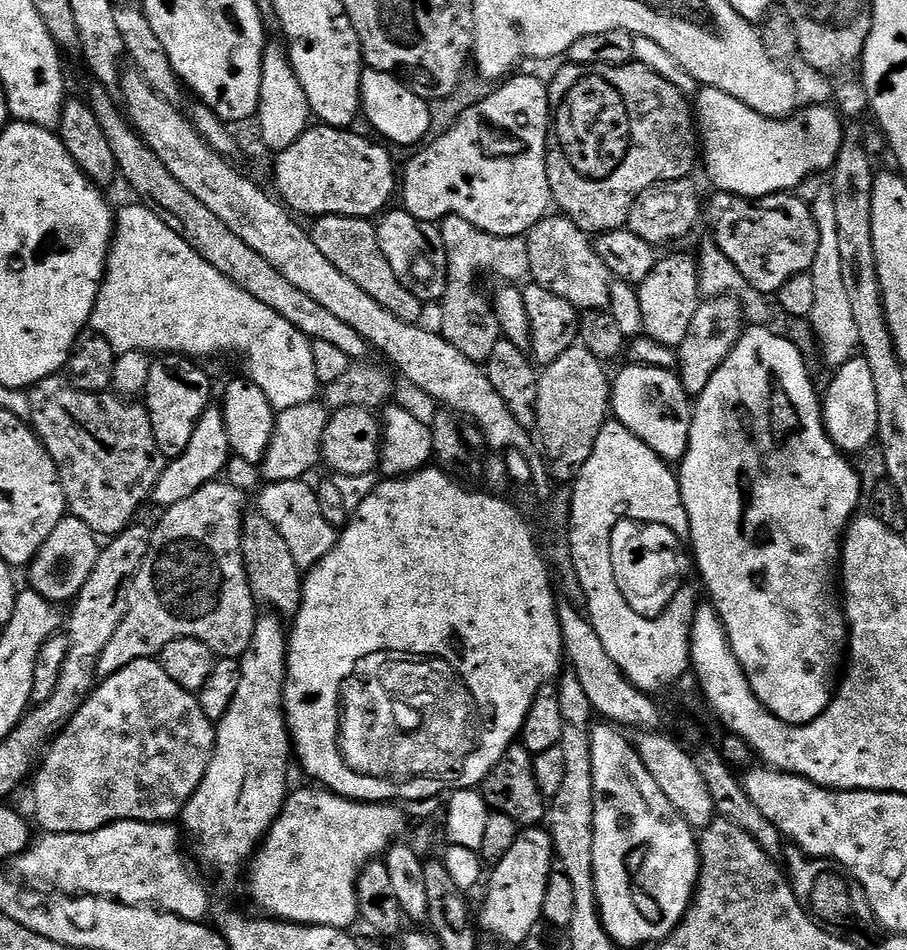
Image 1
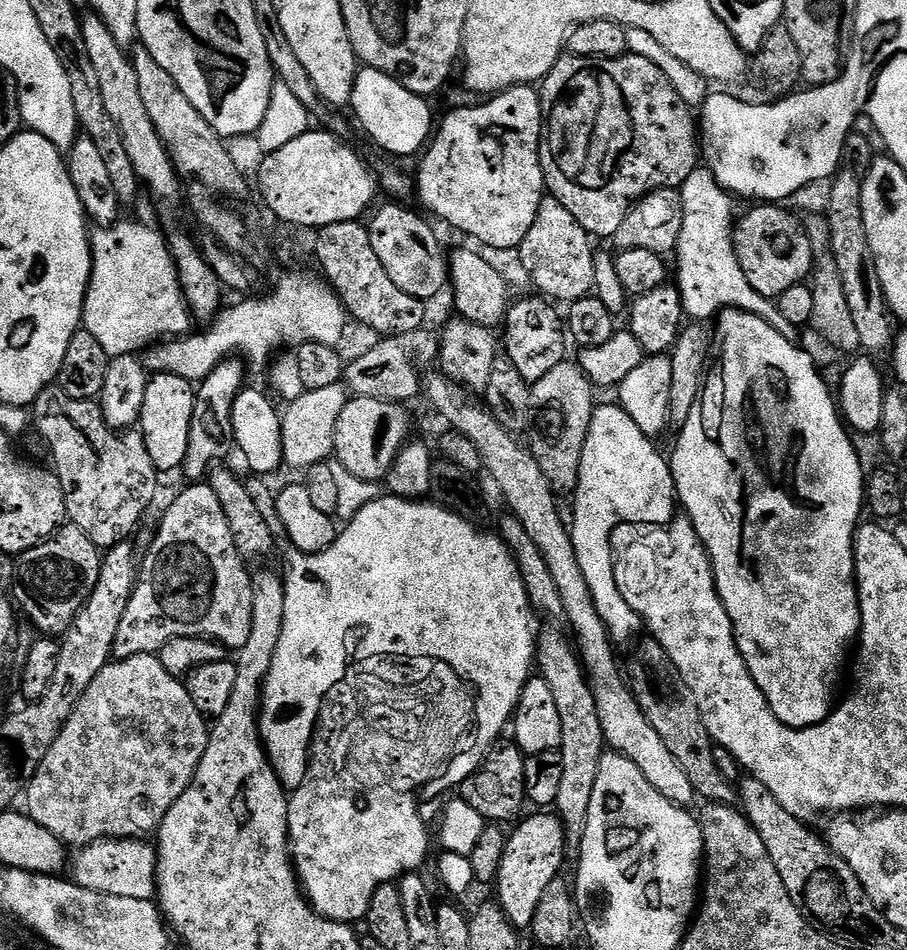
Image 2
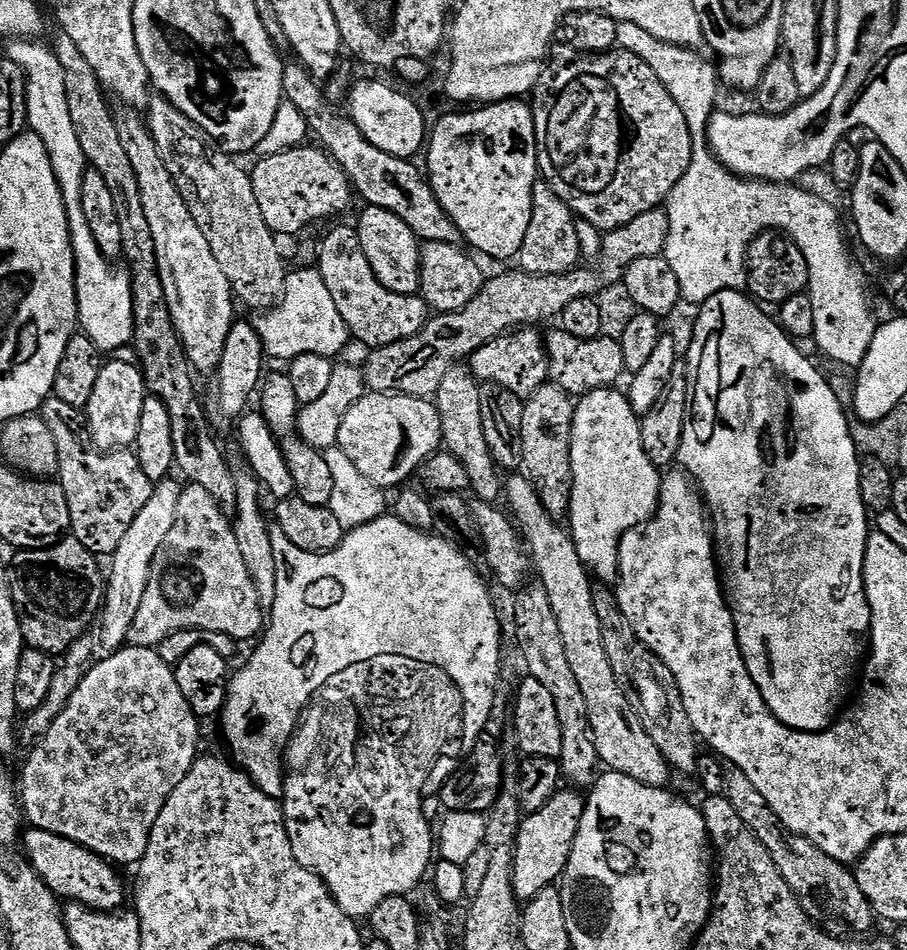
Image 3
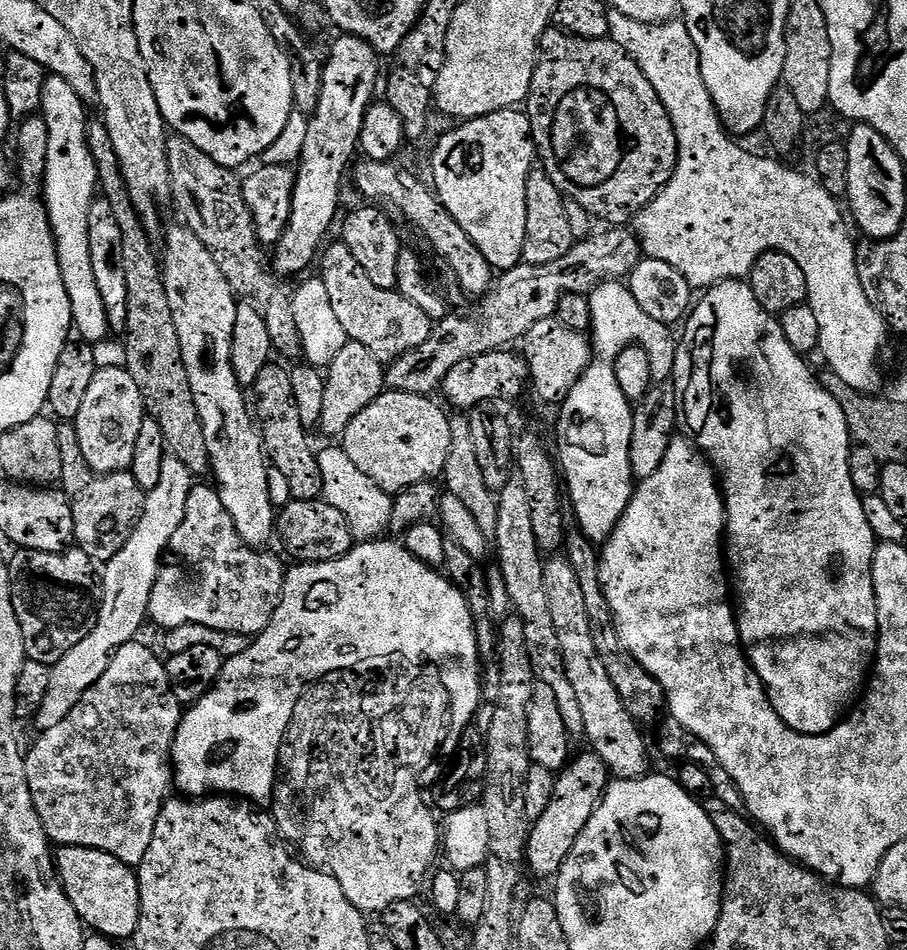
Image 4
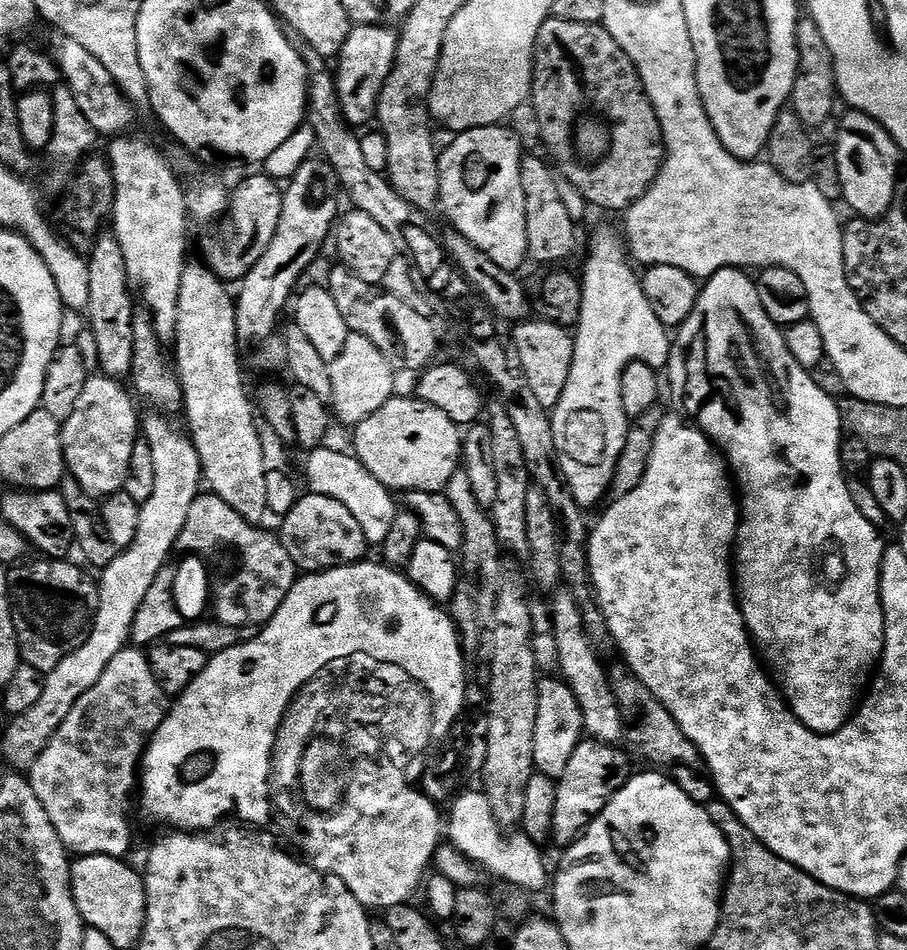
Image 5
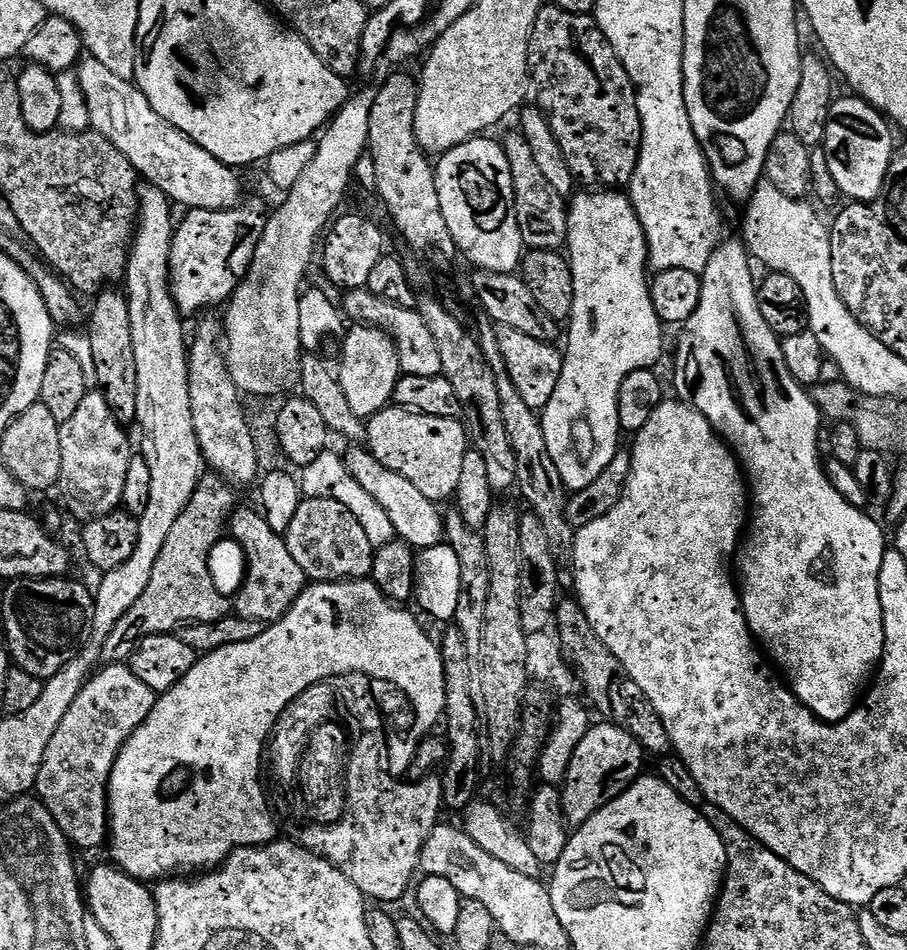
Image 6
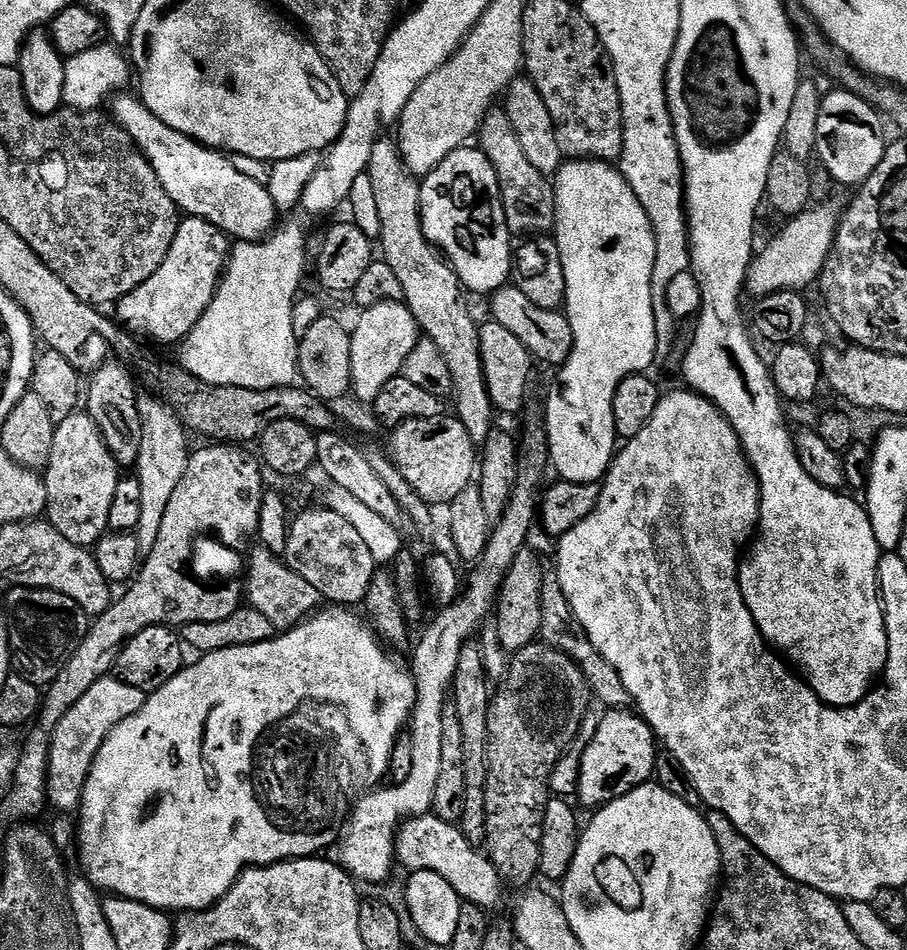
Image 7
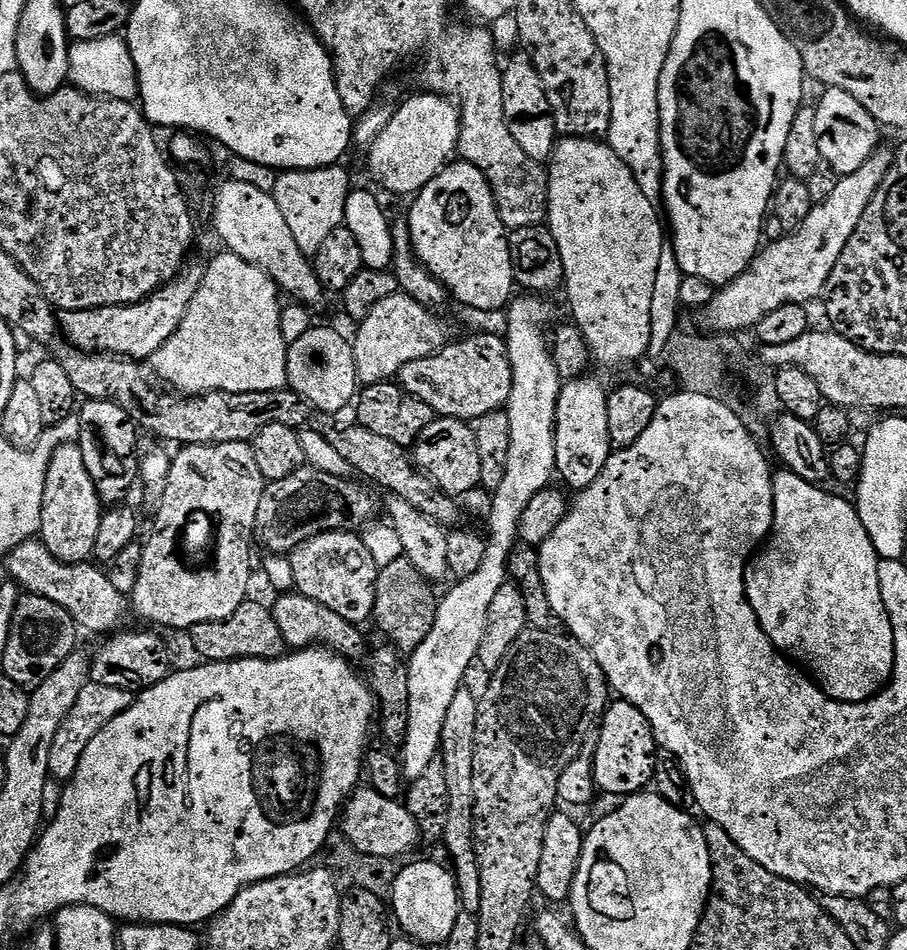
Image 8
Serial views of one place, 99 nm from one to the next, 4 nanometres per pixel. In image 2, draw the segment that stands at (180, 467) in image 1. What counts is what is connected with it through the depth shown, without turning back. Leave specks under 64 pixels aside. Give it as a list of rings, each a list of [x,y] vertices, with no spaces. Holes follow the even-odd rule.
[[[229,358],[221,362],[206,379],[199,381],[196,388],[194,414],[190,422],[190,446],[182,469],[183,475],[189,476],[187,478],[189,481],[203,481],[214,466],[227,461],[224,459],[234,452],[235,434],[231,415],[234,414],[235,399],[246,387],[244,368],[246,369],[246,364],[243,359]]]

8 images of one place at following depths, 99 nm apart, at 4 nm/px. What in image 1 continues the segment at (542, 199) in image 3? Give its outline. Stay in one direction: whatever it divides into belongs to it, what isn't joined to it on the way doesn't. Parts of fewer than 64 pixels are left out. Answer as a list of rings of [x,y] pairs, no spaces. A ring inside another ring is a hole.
[[[549,214],[529,230],[526,239],[530,254],[528,271],[534,283],[550,290],[550,294],[558,294],[558,298],[566,298],[580,312],[607,309],[614,277],[602,258],[598,258],[589,233],[563,214]]]

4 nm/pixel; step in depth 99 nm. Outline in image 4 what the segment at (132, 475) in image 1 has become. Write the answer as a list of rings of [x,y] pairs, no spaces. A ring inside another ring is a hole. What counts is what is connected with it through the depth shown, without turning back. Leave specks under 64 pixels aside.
[[[64,422],[58,427],[58,442],[62,446],[62,474],[59,483],[68,495],[70,510],[74,514],[74,534],[76,544],[93,562],[107,562],[126,546],[130,534],[136,529],[140,515],[144,512],[145,493],[134,479],[131,471],[105,472],[92,471],[82,458],[78,446],[75,427]]]

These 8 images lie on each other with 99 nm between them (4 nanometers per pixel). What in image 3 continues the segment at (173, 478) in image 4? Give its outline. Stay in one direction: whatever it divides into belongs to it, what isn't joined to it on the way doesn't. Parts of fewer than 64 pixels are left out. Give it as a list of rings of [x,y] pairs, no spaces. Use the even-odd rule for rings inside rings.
[[[169,478],[155,485],[150,494],[150,502],[142,506],[138,518],[130,525],[126,538],[122,538],[122,546],[110,558],[112,569],[106,572],[106,591],[102,611],[98,617],[98,628],[112,646],[120,646],[127,641],[128,631],[134,622],[134,614],[138,614],[138,606],[142,606],[142,594],[146,594],[148,572],[152,569],[154,558],[168,542],[170,526],[174,526],[174,514],[178,511],[178,498],[181,485]]]

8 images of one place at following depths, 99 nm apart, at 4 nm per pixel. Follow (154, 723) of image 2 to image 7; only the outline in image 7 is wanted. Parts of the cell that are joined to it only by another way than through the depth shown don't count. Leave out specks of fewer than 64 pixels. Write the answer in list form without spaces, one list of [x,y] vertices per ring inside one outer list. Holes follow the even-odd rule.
[[[109,674],[94,682],[94,686],[90,686],[90,690],[86,690],[70,710],[66,710],[66,718],[62,718],[52,732],[48,763],[48,804],[51,807],[60,812],[79,813],[86,778],[94,766],[98,750],[102,750],[102,742],[106,742],[110,730],[114,730],[118,722],[126,722],[130,714],[138,714],[145,699],[145,692],[138,690],[138,686],[130,686]]]

